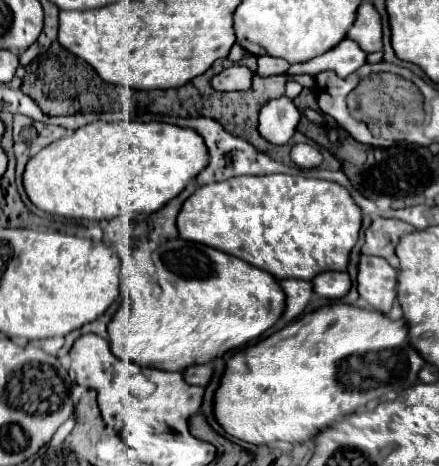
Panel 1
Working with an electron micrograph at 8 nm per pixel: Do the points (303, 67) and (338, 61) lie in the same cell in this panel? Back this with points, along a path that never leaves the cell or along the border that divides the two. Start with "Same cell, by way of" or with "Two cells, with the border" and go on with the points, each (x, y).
Same cell, by way of (321, 63)

